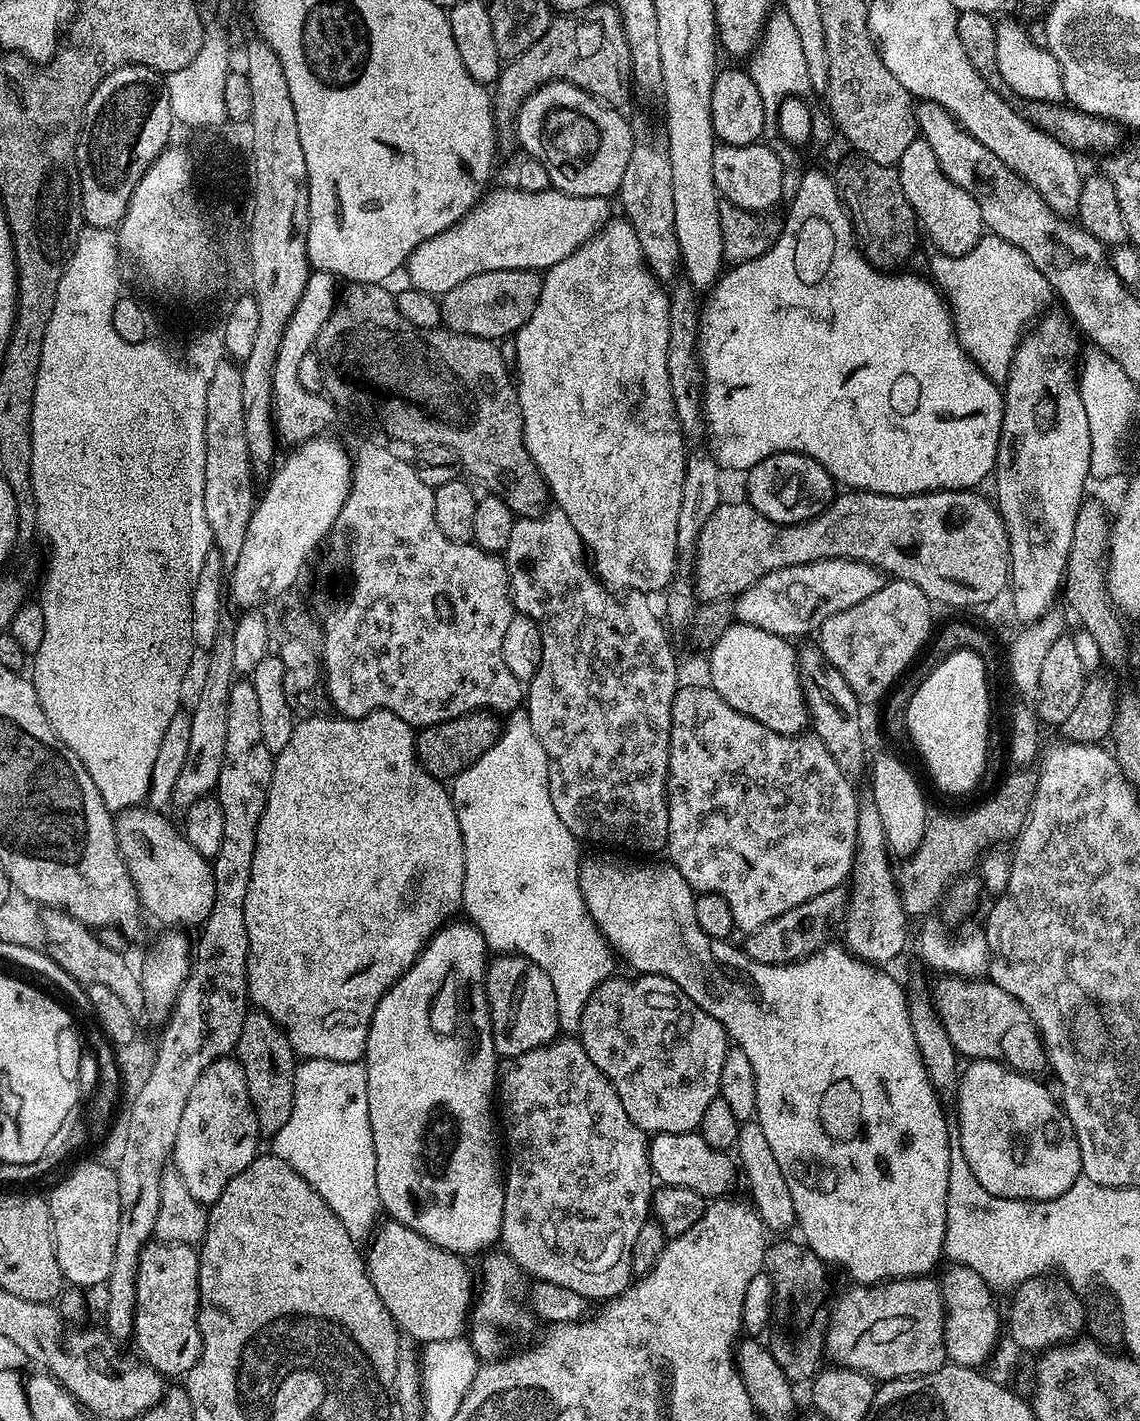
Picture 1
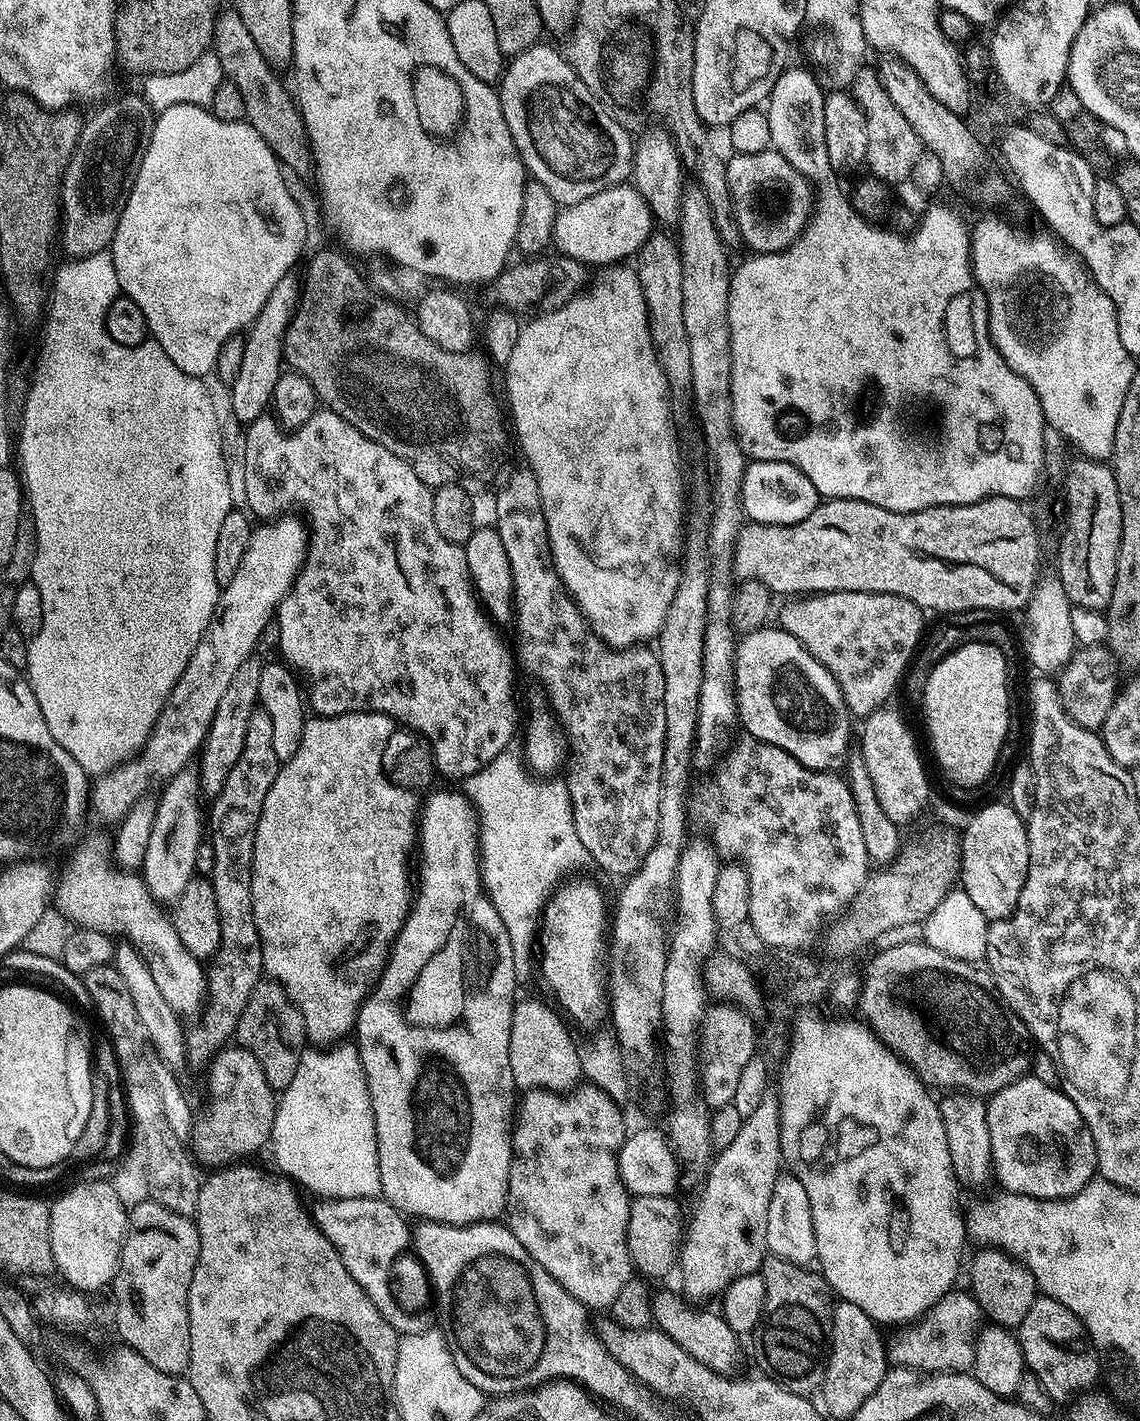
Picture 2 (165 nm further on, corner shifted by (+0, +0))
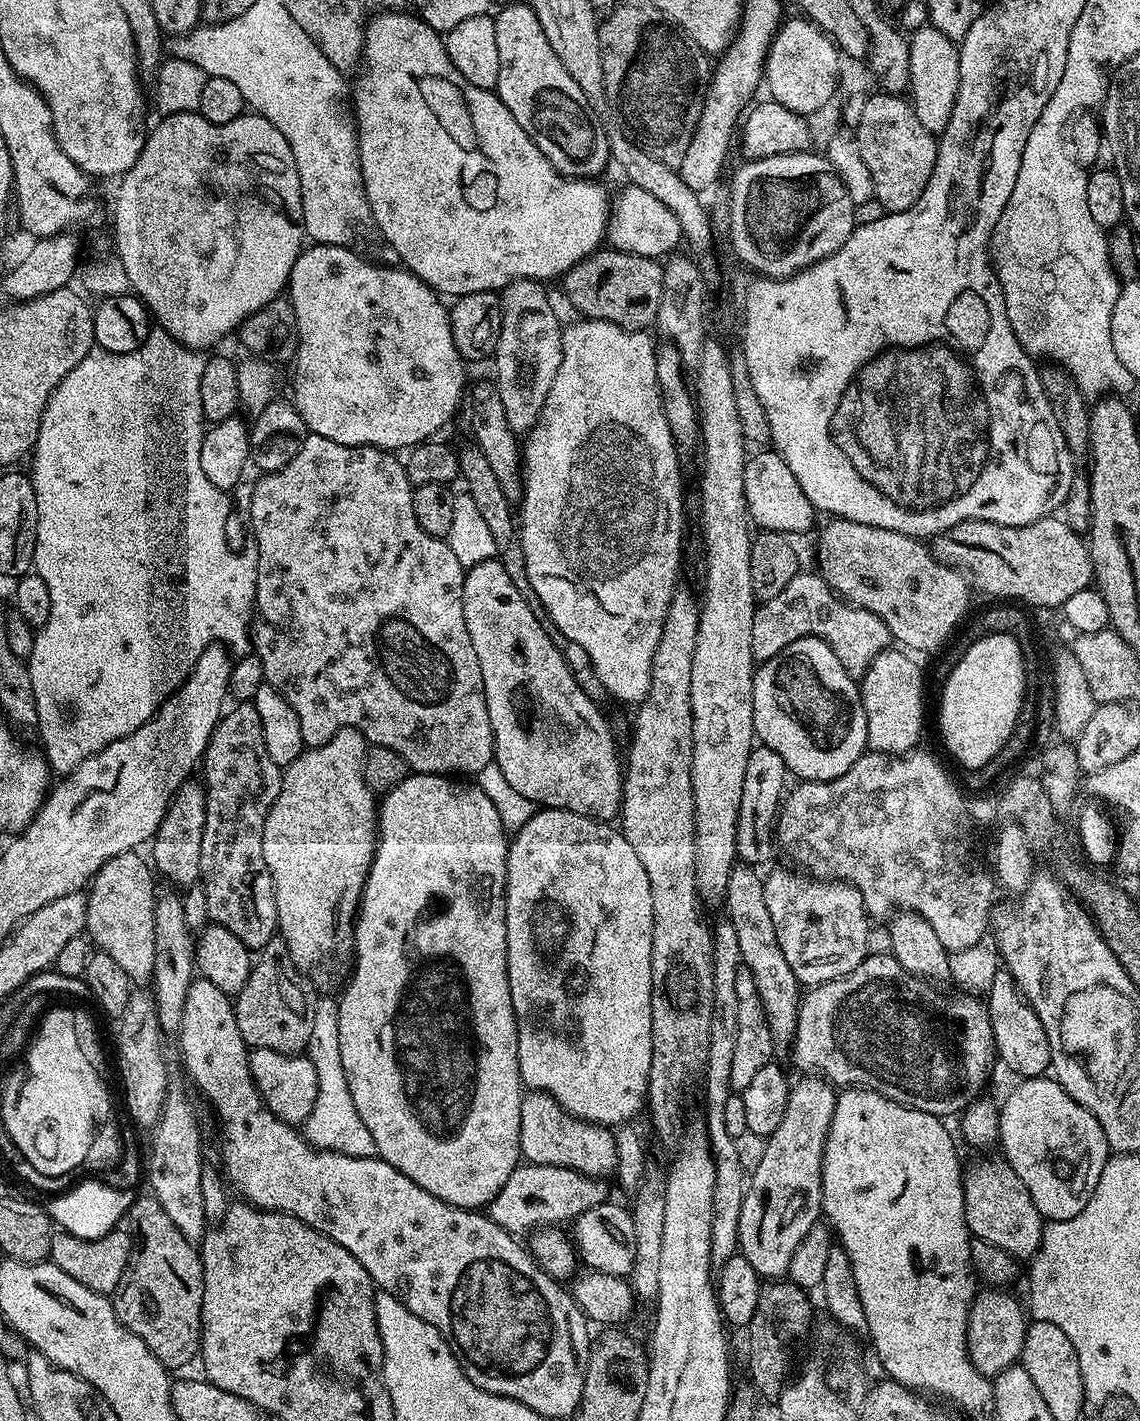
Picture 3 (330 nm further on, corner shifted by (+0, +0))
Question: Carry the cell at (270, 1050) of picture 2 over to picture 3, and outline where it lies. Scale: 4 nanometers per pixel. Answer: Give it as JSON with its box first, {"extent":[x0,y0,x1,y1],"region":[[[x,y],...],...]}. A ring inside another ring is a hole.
{"extent":[234,938,316,1056],"region":[[[273,938],[255,957],[246,986],[234,996],[238,1031],[249,1049],[278,1050],[287,1056],[295,1056],[307,1049],[316,1013],[314,996],[308,993],[307,987],[300,969],[292,963],[286,942]]]}

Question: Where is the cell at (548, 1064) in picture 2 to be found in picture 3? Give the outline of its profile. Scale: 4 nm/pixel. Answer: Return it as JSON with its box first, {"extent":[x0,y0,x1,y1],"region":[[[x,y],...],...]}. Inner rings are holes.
{"extent":[520,1091,616,1178],"region":[[[525,1091],[520,1097],[520,1154],[527,1163],[562,1166],[584,1176],[608,1178],[616,1171],[616,1137],[603,1124],[577,1120],[553,1096]]]}

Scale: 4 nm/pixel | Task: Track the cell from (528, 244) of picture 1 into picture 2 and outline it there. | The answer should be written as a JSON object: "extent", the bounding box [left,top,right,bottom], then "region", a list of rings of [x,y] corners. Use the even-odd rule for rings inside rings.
{"extent":[554,183,654,266],"region":[[[631,183],[615,184],[582,202],[561,207],[556,213],[554,244],[565,256],[574,258],[585,266],[608,264],[616,266],[627,256],[635,257],[640,247],[654,231],[652,211]]]}

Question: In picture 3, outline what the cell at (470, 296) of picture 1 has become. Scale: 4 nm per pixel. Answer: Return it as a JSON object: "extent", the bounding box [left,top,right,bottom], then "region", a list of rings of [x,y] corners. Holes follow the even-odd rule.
{"extent":[562,250,664,332],"region":[[[615,250],[604,251],[593,252],[591,256],[576,263],[569,272],[564,273],[562,283],[564,283],[565,290],[568,291],[569,302],[580,311],[581,317],[589,320],[609,320],[631,332],[643,332],[651,329],[655,325],[658,306],[662,306],[664,297],[663,263],[650,256],[639,256]]]}

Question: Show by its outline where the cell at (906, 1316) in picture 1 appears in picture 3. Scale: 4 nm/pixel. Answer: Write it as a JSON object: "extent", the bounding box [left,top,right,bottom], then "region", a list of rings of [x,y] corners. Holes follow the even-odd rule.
{"extent":[968,1286,1030,1378],"region":[[[984,1286],[972,1299],[972,1309],[968,1315],[968,1356],[972,1365],[983,1376],[995,1378],[999,1372],[1019,1361],[1022,1346],[1026,1342],[1026,1330],[1030,1320],[1026,1308],[1000,1286]]]}

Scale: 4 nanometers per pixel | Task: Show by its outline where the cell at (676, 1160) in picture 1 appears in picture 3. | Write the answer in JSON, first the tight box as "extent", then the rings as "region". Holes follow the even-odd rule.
{"extent":[486,1162,609,1238],"region":[[[524,1162],[506,1178],[506,1186],[502,1186],[500,1193],[487,1205],[486,1212],[495,1224],[520,1238],[523,1232],[528,1234],[545,1226],[560,1226],[565,1223],[563,1220],[575,1221],[581,1212],[605,1203],[609,1196],[604,1184],[607,1183],[603,1179],[584,1176],[562,1166]]]}

